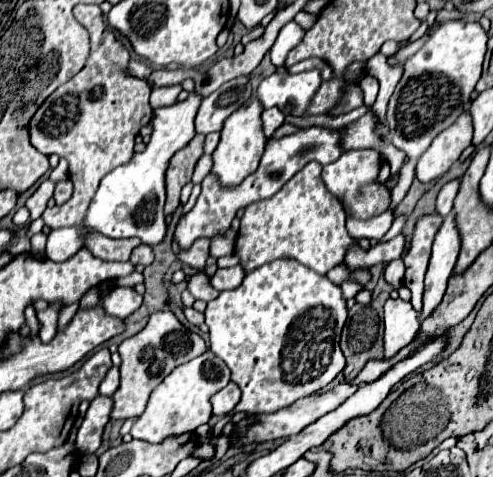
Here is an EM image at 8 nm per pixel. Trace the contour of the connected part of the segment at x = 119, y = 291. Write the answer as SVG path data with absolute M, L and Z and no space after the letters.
M114 287L102 301L108 315L126 319L130 313L134 313L142 303L142 295L138 295L132 287Z

